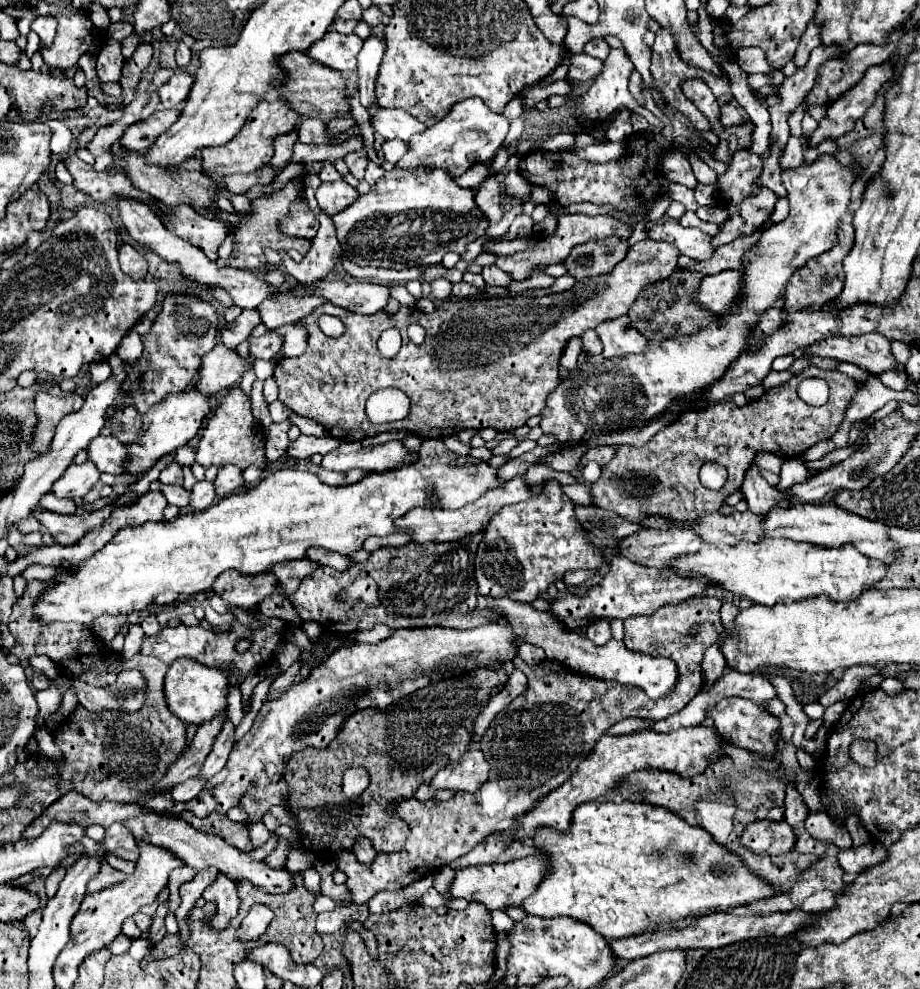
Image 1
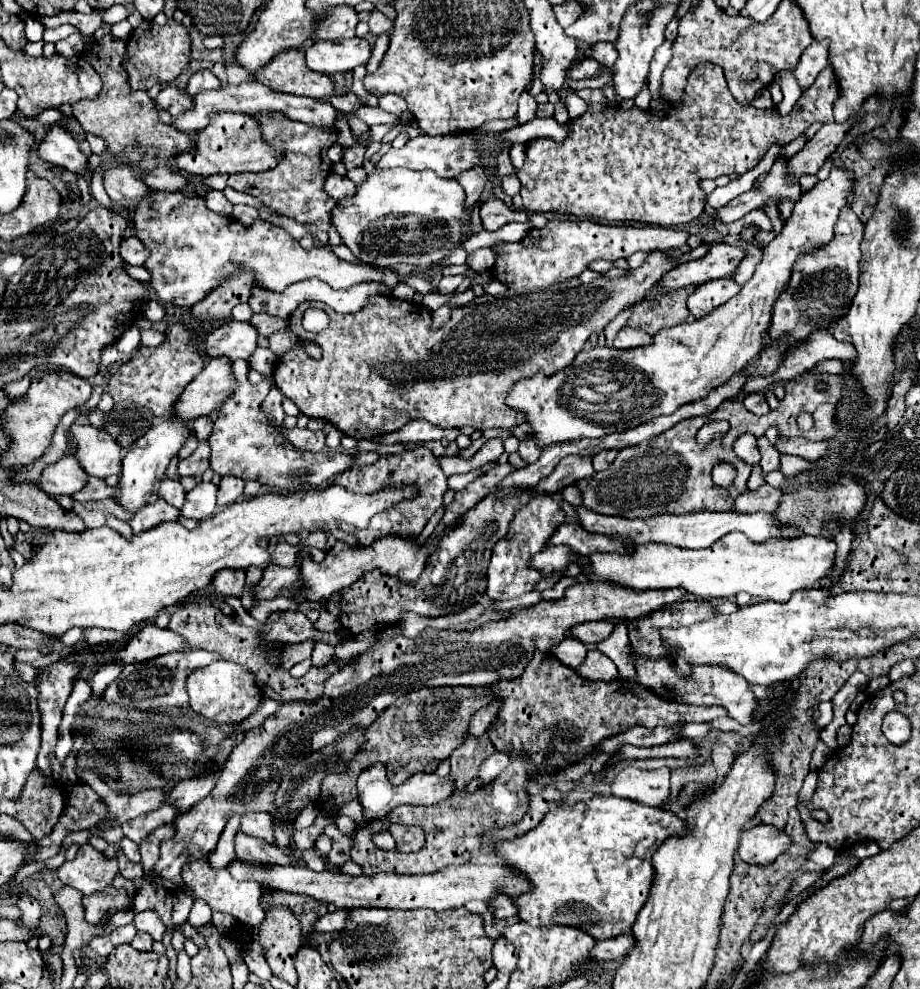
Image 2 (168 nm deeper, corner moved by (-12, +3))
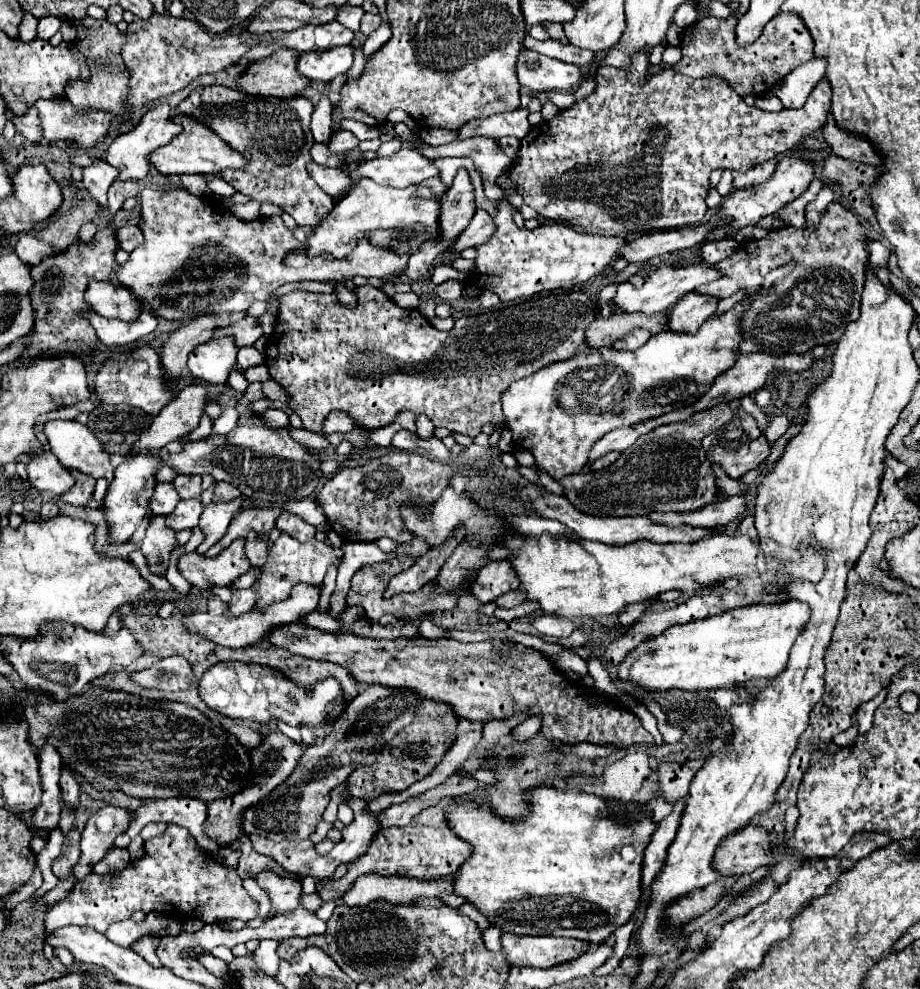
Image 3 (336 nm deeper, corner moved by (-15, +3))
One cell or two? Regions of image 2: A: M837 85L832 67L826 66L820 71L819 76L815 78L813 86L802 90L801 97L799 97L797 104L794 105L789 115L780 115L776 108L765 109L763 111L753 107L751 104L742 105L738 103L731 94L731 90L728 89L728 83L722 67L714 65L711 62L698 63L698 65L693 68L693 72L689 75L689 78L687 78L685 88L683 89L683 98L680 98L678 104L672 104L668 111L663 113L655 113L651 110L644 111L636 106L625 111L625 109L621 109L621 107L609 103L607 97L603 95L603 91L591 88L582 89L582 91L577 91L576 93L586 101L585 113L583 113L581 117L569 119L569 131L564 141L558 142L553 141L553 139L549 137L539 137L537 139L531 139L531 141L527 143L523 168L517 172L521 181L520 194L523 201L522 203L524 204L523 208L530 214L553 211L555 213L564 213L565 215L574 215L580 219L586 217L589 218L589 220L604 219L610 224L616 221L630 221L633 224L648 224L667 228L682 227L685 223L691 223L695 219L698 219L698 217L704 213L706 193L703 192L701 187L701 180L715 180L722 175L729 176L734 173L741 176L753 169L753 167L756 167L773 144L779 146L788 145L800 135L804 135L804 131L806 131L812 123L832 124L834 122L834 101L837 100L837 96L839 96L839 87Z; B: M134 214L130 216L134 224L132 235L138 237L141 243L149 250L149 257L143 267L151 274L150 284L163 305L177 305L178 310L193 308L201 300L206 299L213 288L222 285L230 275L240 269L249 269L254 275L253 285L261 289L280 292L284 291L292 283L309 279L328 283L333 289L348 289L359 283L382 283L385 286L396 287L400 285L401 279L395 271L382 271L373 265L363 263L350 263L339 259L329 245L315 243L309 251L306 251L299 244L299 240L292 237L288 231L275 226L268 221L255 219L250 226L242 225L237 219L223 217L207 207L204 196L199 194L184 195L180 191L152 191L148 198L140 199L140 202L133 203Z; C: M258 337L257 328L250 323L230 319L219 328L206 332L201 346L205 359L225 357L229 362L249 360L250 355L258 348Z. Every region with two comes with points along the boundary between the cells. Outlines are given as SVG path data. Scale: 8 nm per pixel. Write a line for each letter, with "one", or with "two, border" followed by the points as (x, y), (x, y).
A: one
B: one
C: one

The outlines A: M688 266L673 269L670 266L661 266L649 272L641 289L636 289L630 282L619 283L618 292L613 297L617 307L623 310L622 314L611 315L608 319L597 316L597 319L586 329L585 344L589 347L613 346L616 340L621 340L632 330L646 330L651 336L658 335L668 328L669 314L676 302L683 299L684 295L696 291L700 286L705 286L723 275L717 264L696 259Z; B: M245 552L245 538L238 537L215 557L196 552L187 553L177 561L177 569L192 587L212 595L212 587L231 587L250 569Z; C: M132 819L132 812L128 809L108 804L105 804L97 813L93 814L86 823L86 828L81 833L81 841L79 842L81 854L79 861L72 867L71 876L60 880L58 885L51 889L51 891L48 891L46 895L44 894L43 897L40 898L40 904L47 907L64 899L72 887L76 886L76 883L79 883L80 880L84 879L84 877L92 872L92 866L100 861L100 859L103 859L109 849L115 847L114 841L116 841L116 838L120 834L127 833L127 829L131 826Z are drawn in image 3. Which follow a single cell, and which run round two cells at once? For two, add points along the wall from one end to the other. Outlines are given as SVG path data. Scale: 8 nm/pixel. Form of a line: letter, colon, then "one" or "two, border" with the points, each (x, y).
A: two, border (669, 310), (665, 309), (652, 314), (640, 311), (623, 312)
B: one
C: one

